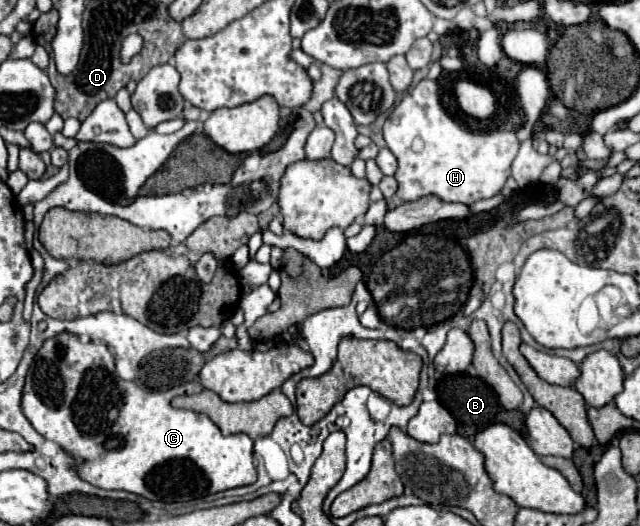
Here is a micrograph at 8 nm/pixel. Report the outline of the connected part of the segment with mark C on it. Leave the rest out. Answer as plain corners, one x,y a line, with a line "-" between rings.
63,332
43,342
25,378
21,394
21,410
25,418
41,436
57,442
67,454
79,460
75,470
81,480
103,490
125,490
161,502
187,502
191,498
247,486
257,480
257,470
253,466
253,440
247,434
223,436
209,416
173,408
169,404
177,394
199,392
199,384
177,386
167,392
149,392
135,382
121,380
113,368
115,358
105,344
81,342
75,334

